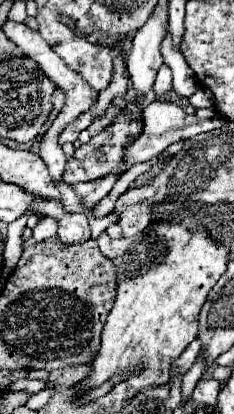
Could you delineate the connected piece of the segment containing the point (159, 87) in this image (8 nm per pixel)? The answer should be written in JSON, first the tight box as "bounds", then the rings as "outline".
{"bounds":[153,65,171,101],"outline":[[[163,65],[159,69],[159,75],[157,75],[157,81],[153,85],[153,91],[155,91],[155,99],[157,101],[169,101],[169,89],[171,89],[171,69],[167,65]]]}

